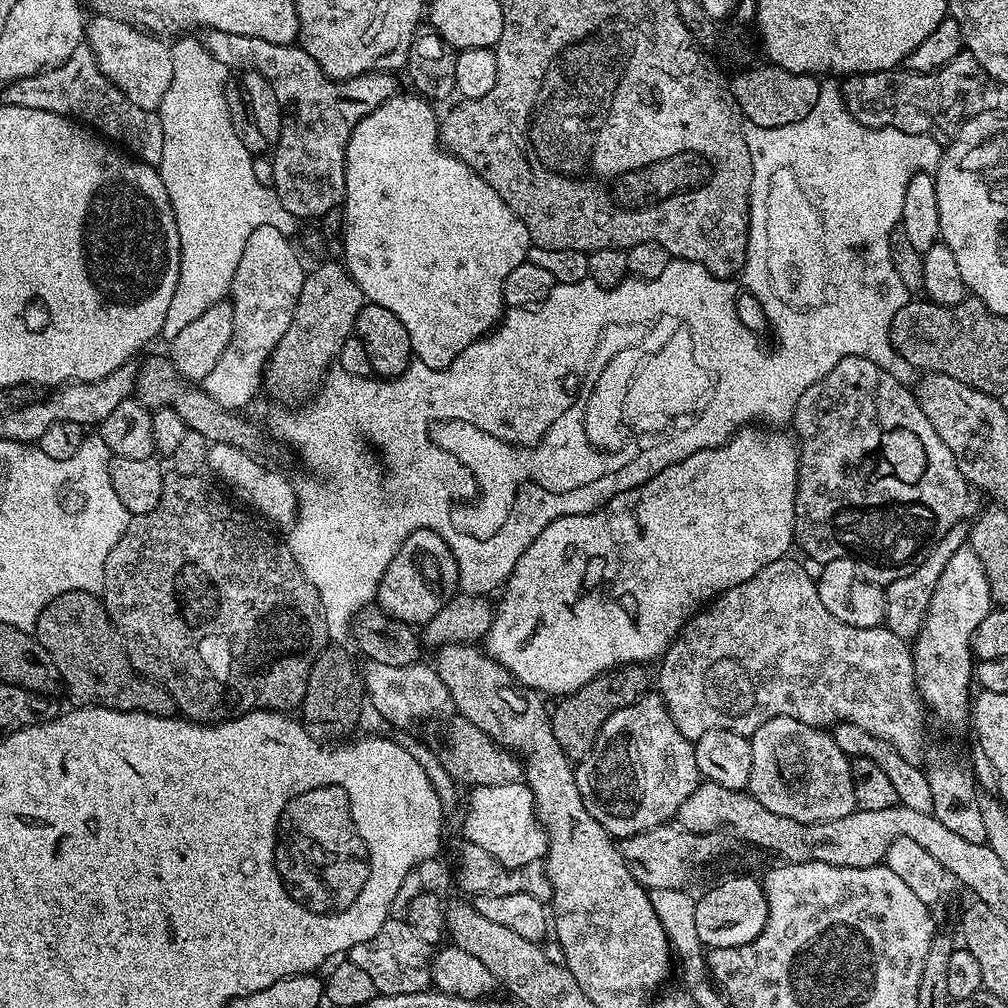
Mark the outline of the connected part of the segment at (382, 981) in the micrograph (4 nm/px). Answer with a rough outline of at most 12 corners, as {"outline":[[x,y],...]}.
{"outline":[[407,920],[346,953],[382,996],[432,984],[433,945]]}

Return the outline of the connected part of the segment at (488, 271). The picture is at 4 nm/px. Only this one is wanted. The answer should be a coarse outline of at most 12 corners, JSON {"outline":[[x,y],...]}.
{"outline":[[397,94],[354,126],[342,263],[447,368],[522,218]]}

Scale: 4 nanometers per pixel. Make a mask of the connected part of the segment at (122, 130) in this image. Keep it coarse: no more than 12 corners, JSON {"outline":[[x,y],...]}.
{"outline":[[86,46],[3,89],[3,99],[72,112],[162,158],[162,122],[134,106]]}

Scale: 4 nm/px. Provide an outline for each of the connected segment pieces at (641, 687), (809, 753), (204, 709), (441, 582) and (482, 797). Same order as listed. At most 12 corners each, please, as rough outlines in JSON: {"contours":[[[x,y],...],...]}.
{"contours":[[[638,664],[611,669],[555,701],[554,738],[588,756],[606,718],[649,691]],[[779,716],[750,739],[747,791],[803,824],[857,811],[852,760]],[[172,474],[106,554],[128,661],[202,724],[304,702],[283,539]],[[434,530],[410,532],[374,593],[380,611],[422,626],[459,587]],[[527,784],[469,793],[463,839],[507,868],[543,861]]]}

